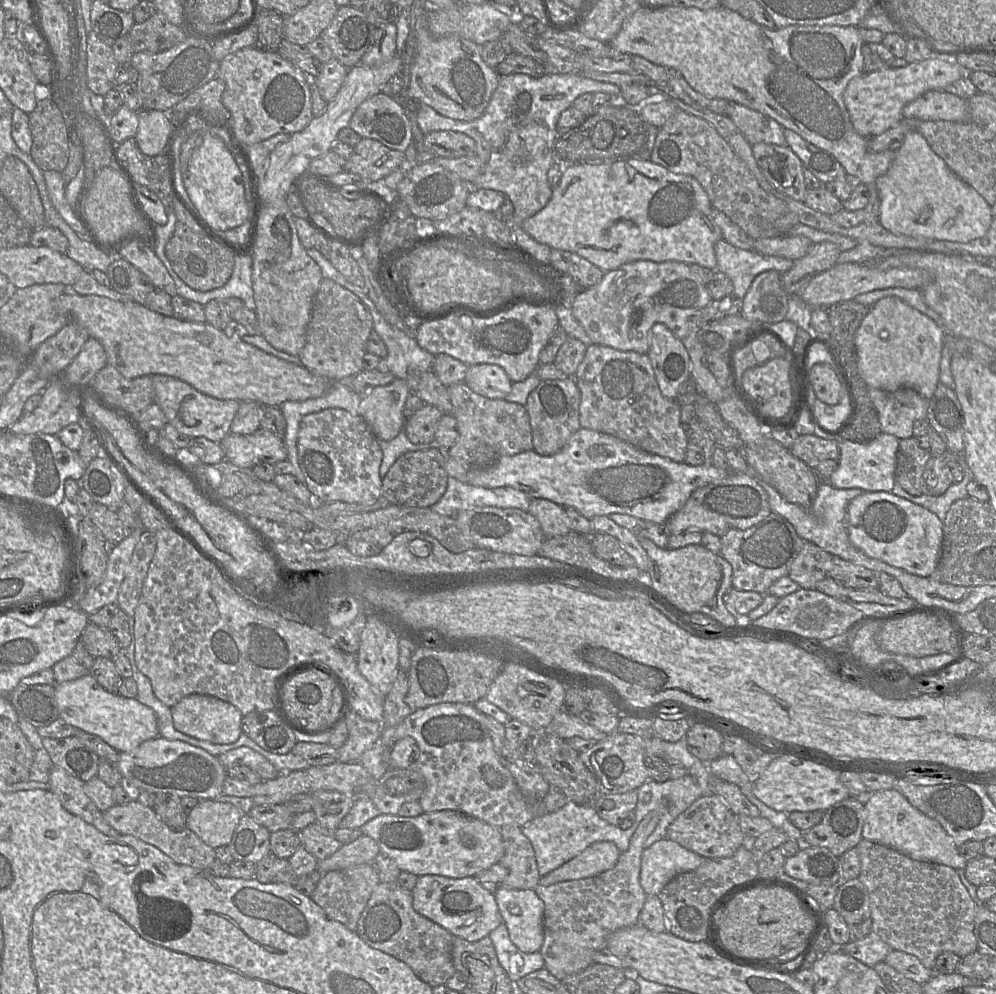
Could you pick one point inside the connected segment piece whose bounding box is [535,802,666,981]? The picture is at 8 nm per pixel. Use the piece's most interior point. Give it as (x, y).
(579, 916)

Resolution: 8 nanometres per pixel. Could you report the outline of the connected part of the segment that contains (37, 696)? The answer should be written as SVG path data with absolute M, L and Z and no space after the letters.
M18 684L9 694L9 700L19 718L39 729L59 718L54 690L51 684Z

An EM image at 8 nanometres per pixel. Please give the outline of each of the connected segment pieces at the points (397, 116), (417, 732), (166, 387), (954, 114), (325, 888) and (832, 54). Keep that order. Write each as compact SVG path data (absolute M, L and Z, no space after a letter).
M379 92L363 101L353 113L349 127L362 138L379 141L405 152L412 140L410 121L401 103Z
M439 703L413 710L401 723L394 727L382 727L374 745L357 761L375 780L379 780L390 768L390 754L396 741L406 736L414 738L419 747L416 770L425 779L425 790L419 799L424 813L454 810L480 819L494 827L516 825L523 827L536 816L536 808L518 788L511 772L502 763L494 749L490 731L486 727L487 715L478 711L473 704Z
M152 375L154 403L164 412L168 422L180 433L191 438L205 437L220 443L230 433L232 421L239 409L238 400L220 400L196 390L190 384L168 375Z
M931 90L906 104L903 118L922 121L970 122L967 99L945 90Z
M373 863L352 866L346 869L323 873L311 899L322 908L325 914L332 920L343 924L351 931L357 930L358 921L364 911L367 902L380 883Z
M679 6L639 8L625 19L618 34L609 42L619 53L638 55L655 64L676 69L695 91L704 96L756 110L776 120L784 129L796 132L814 146L831 153L843 166L848 178L868 187L870 197L863 223L877 223L880 196L876 180L886 173L895 152L870 151L868 138L853 128L843 100L848 83L865 72L861 50L863 44L858 26L790 25L770 29L723 6L713 9Z

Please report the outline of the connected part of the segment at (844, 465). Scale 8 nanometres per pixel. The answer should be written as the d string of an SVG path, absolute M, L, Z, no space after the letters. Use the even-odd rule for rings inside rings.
M880 433L866 443L839 439L840 460L829 483L837 489L860 488L866 492L891 492L895 482L895 469L899 440L896 436Z

